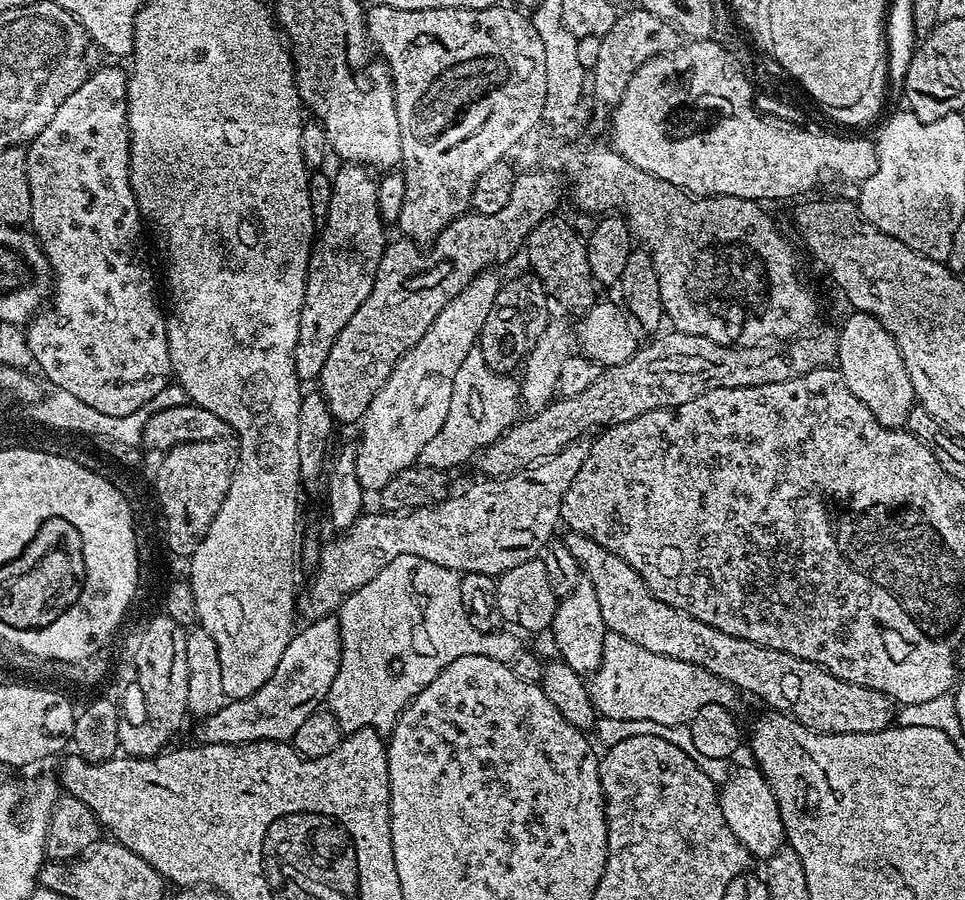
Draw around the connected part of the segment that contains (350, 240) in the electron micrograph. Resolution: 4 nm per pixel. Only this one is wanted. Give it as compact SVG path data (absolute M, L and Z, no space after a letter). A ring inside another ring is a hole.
M345 163L343 167L340 173L331 177L329 213L322 220L323 227L319 229L312 256L308 259L298 346L294 346L292 355L296 374L304 382L319 377L322 366L326 366L326 358L330 358L334 338L342 334L342 326L350 322L354 310L366 302L386 247L386 225L378 210L377 177L363 164Z

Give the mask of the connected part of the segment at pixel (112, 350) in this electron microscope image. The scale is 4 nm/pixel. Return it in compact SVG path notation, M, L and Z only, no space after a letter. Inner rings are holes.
M100 68L93 71L58 106L54 118L38 138L34 138L27 145L28 181L30 182L30 206L32 218L30 231L40 243L40 248L52 267L54 291L50 297L50 306L32 317L26 328L27 342L29 344L35 367L44 371L44 376L49 380L53 389L61 388L67 393L74 394L79 401L86 402L99 413L110 415L128 415L134 413L142 406L146 406L156 394L166 387L173 379L172 363L170 362L170 346L168 345L168 322L166 312L160 309L160 300L156 297L156 276L152 273L152 264L148 261L148 248L144 245L145 221L140 214L140 207L130 182L130 134L128 133L128 72L120 68Z

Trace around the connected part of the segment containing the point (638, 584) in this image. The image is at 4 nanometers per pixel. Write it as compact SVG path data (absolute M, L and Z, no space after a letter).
M569 531L567 535L563 537L563 542L570 554L574 554L574 558L580 563L583 575L594 586L594 594L598 594L598 606L602 610L602 622L608 632L622 634L622 638L630 638L634 646L642 646L650 650L650 654L662 654L678 662L702 666L702 670L725 680L741 693L749 692L750 695L765 700L769 709L783 712L802 726L813 728L816 732L870 734L893 727L894 701L886 694L873 688L858 686L854 682L846 682L814 662L794 658L794 654L770 650L766 646L746 642L746 638L734 638L734 634L722 634L722 630L714 630L714 626L706 626L706 622L698 622L693 616L678 611L674 606L666 606L666 602L654 598L654 594L644 585L640 575L622 558L618 558L618 554L614 554L606 546L598 546L594 538L574 531Z

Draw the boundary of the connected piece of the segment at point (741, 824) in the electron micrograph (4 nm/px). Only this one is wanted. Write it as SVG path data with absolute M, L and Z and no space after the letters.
M751 767L722 784L719 789L720 805L726 818L726 826L734 830L734 838L742 842L749 857L756 859L757 856L760 862L767 862L771 856L778 854L780 848L785 847L784 823L774 790L759 767Z

